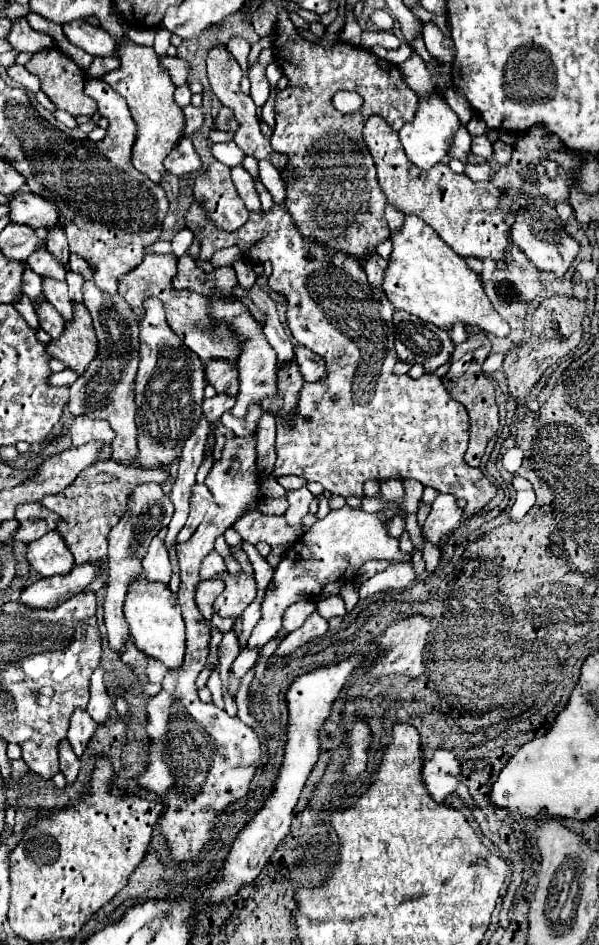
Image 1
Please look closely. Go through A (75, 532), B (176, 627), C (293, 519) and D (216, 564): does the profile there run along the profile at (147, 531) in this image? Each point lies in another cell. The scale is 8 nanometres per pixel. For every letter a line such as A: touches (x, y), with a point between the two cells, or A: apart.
A: touches (119, 519)
B: touches (123, 605)
C: apart
D: apart

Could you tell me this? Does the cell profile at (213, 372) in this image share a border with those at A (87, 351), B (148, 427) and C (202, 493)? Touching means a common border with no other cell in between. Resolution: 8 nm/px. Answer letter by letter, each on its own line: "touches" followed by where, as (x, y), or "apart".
A: apart
B: touches (204, 373)
C: apart

